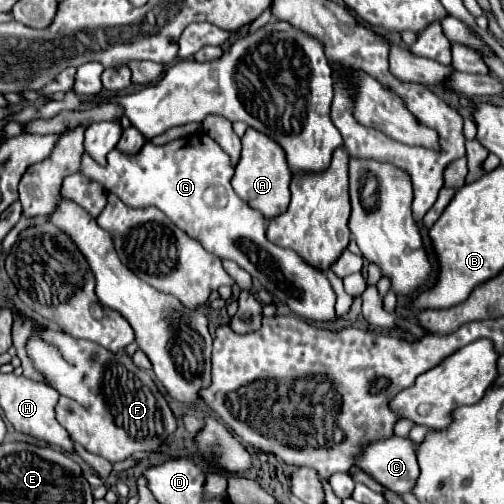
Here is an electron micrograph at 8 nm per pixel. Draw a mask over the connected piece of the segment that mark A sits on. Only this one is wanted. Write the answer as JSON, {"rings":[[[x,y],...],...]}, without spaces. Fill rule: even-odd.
{"rings":[[[247,128],[241,140],[243,140],[243,150],[241,150],[241,160],[235,168],[233,188],[239,198],[243,198],[251,208],[257,208],[259,212],[263,212],[267,220],[271,220],[277,214],[285,212],[291,200],[291,192],[289,192],[291,170],[285,158],[285,150],[275,140],[253,128]]]}

